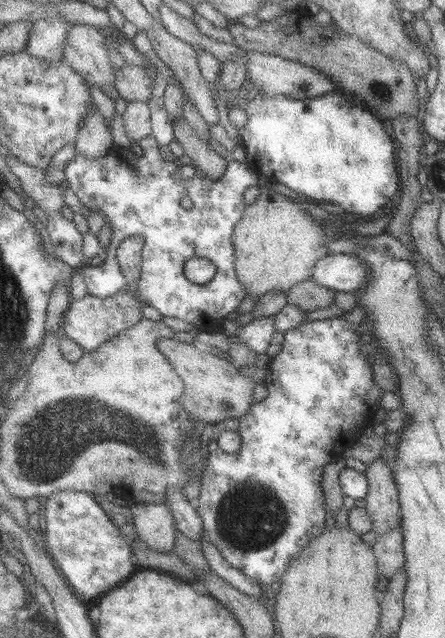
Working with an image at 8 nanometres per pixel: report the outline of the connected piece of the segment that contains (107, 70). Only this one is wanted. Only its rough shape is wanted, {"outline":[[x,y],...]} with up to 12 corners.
{"outline":[[70,26],[66,59],[88,82],[115,89],[108,37]]}

